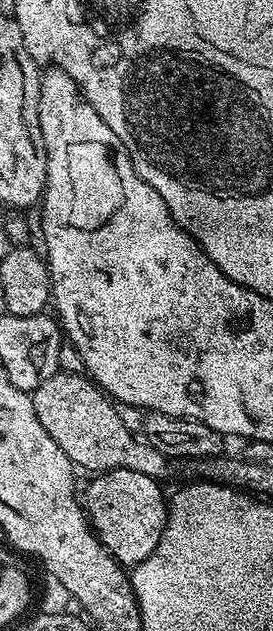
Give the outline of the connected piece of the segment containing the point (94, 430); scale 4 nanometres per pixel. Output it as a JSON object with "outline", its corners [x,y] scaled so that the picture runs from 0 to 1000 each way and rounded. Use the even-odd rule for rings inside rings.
{"outline":[[[216,588],[187,594],[187,601],[158,601],[158,607],[117,618],[114,628],[128,639],[128,658],[143,670],[158,670],[158,683],[172,683],[172,689],[187,689],[187,696],[231,708],[231,721],[245,721],[271,739],[297,742],[300,737],[326,753],[403,750],[410,743],[476,743],[509,746],[509,753],[564,756],[582,765],[601,764],[601,756],[630,753],[637,732],[626,726],[597,721],[597,715],[568,715],[542,699],[469,681],[436,664],[429,642],[308,590]]]}

